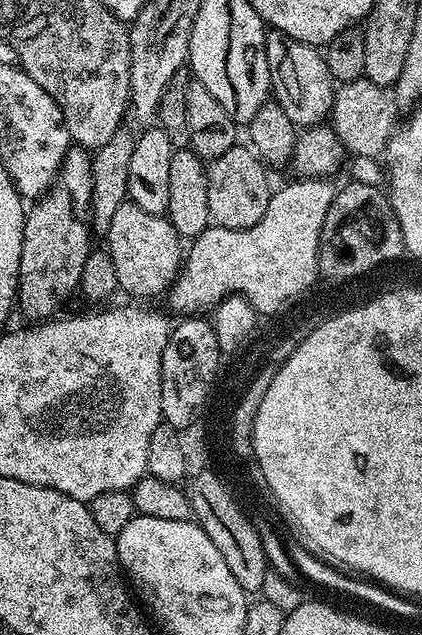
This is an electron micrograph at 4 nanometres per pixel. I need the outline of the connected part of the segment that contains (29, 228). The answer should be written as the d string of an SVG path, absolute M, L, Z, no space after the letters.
M72 147L66 153L62 169L49 192L27 210L24 243L20 247L18 272L17 312L27 317L27 322L41 323L63 312L62 304L78 293L80 271L88 260L94 233L90 224L92 159L81 147Z

